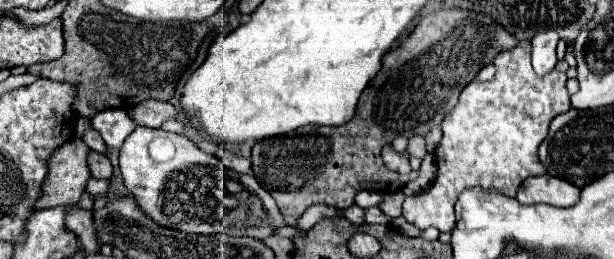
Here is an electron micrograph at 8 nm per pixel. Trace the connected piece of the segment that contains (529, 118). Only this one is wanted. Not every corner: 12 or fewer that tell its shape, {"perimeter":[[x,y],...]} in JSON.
{"perimeter":[[527,40],[443,118],[435,182],[403,218],[451,232],[467,186],[513,198],[571,108]]}

